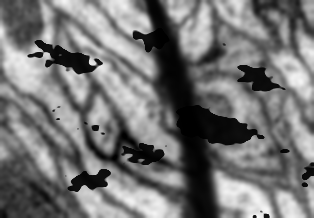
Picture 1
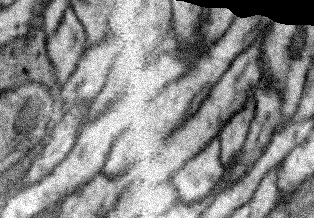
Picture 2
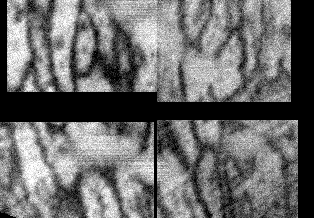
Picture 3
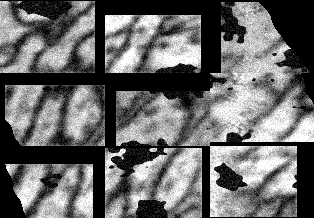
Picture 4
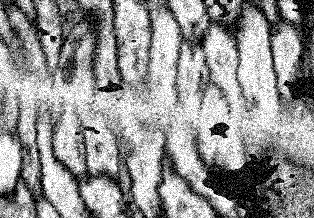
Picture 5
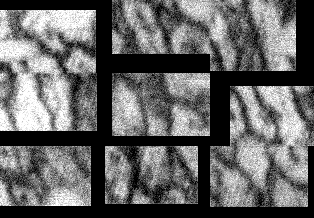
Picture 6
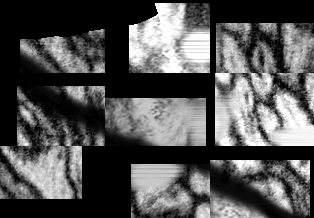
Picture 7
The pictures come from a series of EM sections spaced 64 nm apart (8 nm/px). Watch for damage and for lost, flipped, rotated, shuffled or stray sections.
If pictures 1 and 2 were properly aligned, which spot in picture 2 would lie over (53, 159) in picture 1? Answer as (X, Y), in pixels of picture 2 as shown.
(249, 202)

